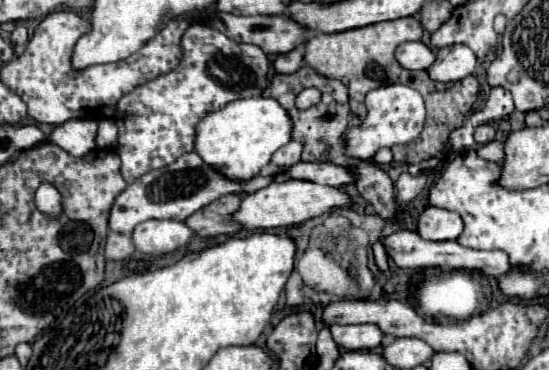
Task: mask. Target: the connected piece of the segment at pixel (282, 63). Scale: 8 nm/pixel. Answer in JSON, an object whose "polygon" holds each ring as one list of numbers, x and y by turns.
{"polygon":[[296,47,288,55,278,55,274,67,278,73,296,73,304,63,304,47]]}

